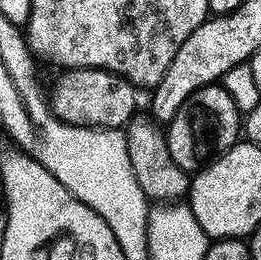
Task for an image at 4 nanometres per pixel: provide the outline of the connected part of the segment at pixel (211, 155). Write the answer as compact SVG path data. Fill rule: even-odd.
M215 83L195 90L185 99L175 118L169 120L165 137L167 150L171 150L171 158L175 158L175 166L196 174L238 143L242 132L243 113L237 107L235 98L231 98L231 94L220 83Z

